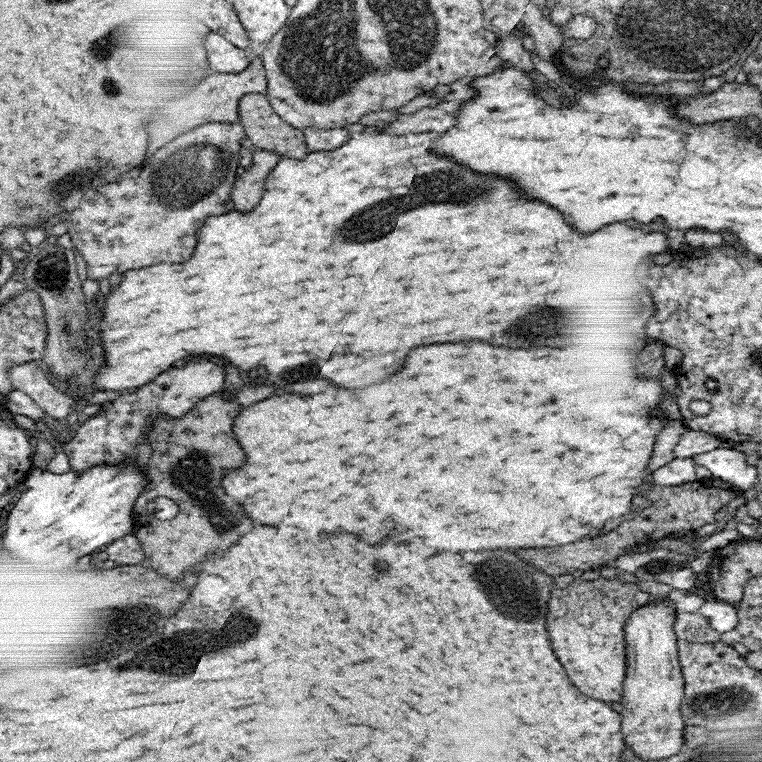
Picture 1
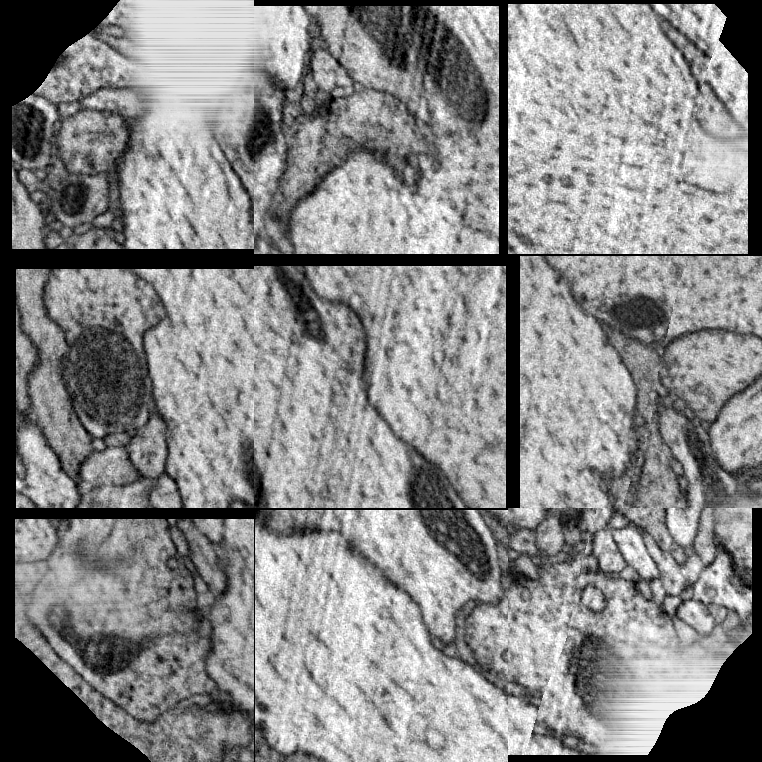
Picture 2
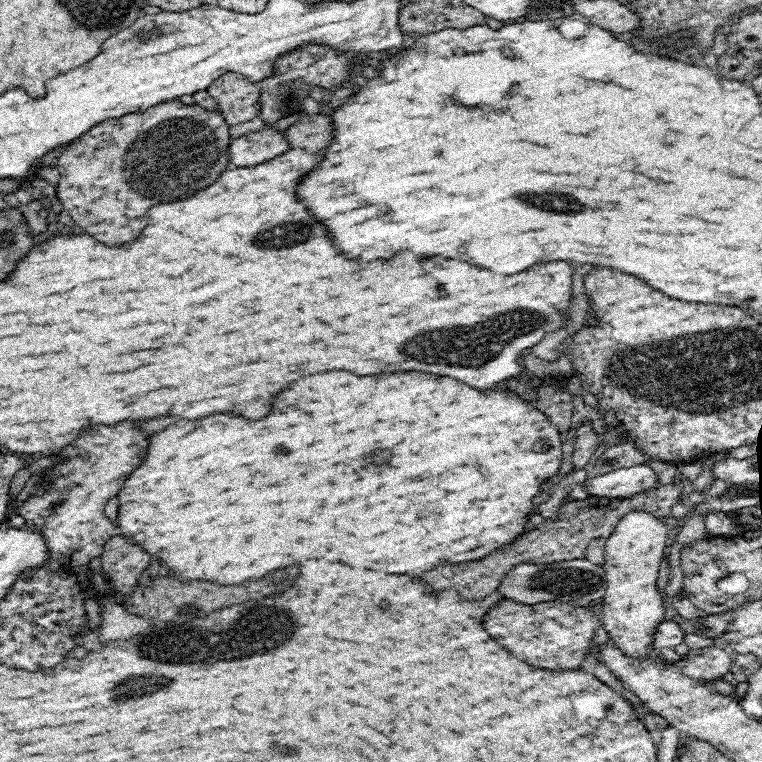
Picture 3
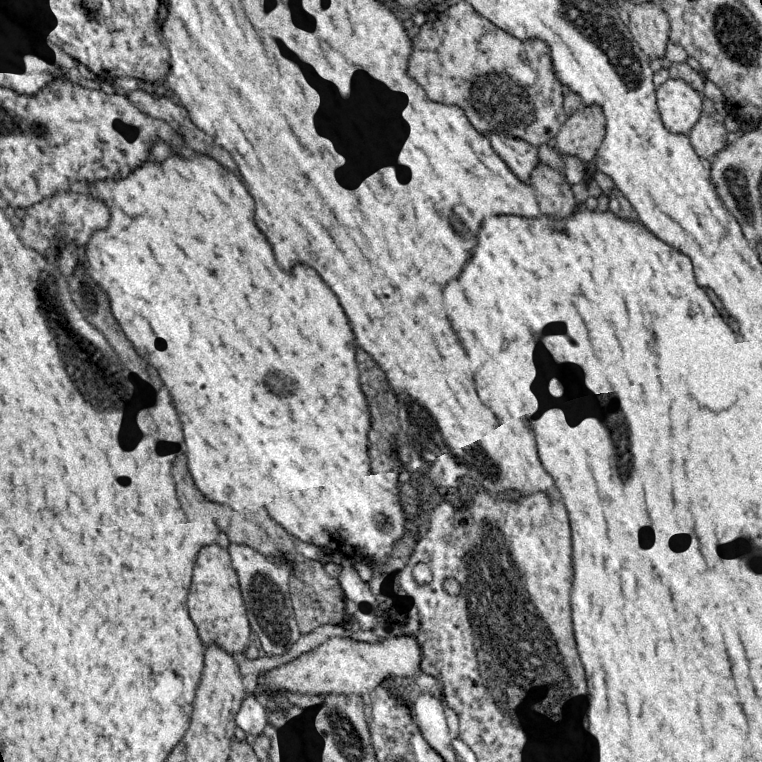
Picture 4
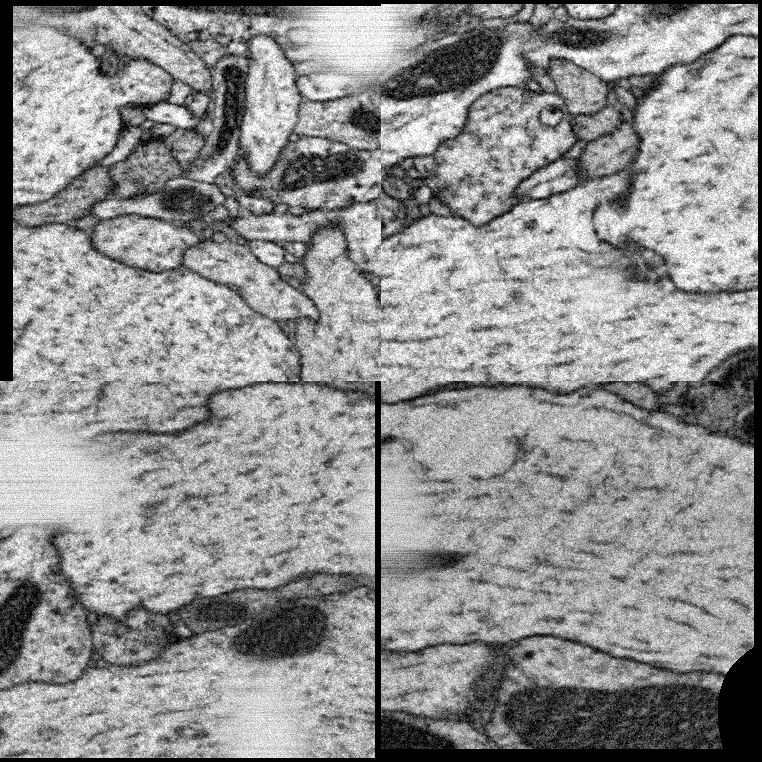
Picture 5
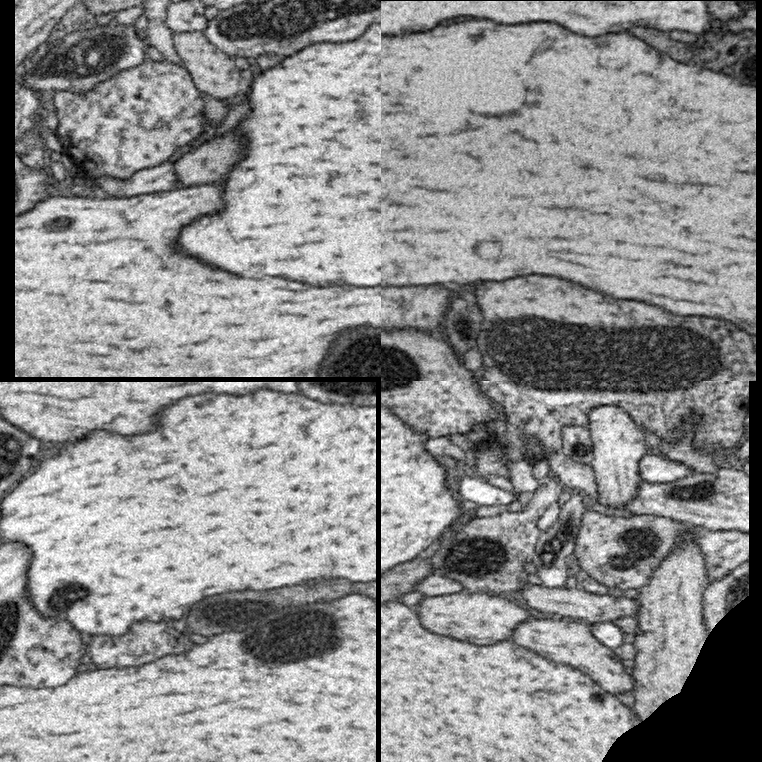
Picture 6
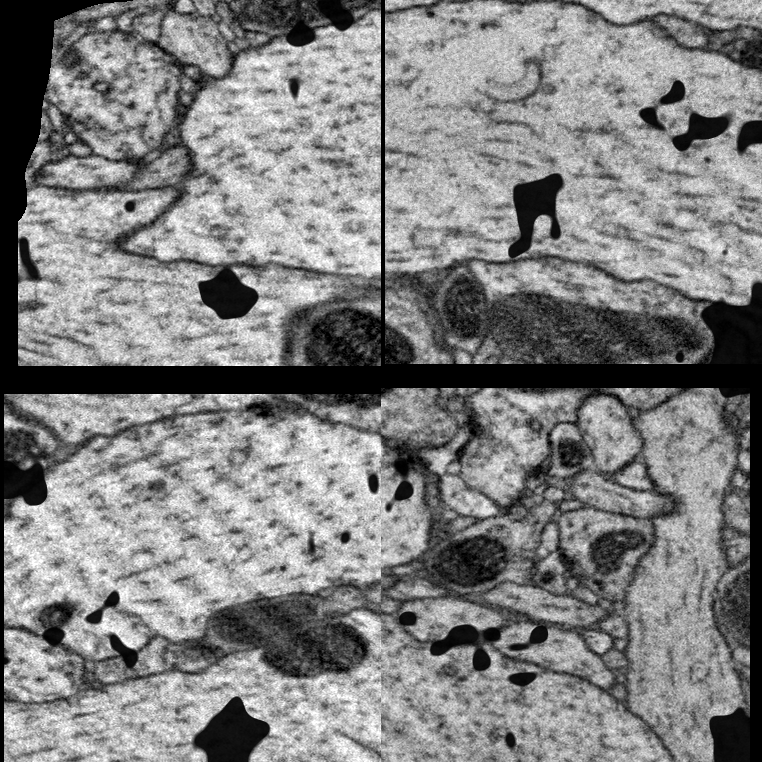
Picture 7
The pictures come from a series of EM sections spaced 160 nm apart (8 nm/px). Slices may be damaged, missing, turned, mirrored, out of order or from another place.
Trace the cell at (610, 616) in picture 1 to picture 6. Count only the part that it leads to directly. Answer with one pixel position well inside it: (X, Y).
(481, 619)

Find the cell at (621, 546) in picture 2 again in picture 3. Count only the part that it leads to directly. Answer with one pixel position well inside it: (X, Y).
(625, 483)

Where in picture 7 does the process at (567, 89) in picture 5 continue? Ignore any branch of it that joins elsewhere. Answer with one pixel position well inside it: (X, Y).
(194, 39)

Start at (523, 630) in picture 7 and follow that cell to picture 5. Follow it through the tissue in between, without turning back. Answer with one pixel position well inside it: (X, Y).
(232, 264)

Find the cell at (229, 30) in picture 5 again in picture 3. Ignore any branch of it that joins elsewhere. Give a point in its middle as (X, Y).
(680, 380)

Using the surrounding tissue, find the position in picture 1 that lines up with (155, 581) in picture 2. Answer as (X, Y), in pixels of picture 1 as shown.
(369, 75)

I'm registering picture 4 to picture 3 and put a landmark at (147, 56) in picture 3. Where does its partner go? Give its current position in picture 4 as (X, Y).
(586, 49)

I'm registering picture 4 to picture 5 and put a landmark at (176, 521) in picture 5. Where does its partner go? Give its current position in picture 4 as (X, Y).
(165, 246)

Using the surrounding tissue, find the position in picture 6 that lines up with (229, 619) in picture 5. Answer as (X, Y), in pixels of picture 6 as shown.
(224, 621)

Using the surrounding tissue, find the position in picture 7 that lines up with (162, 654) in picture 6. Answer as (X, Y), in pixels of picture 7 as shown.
(171, 666)

